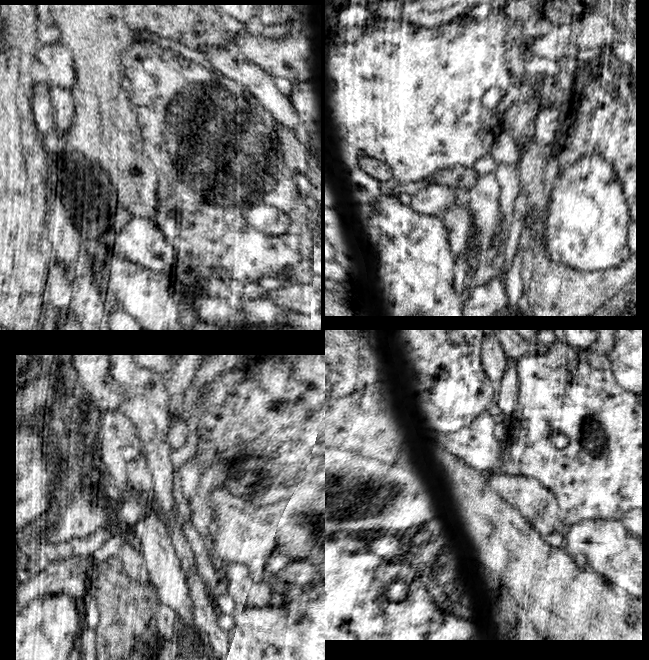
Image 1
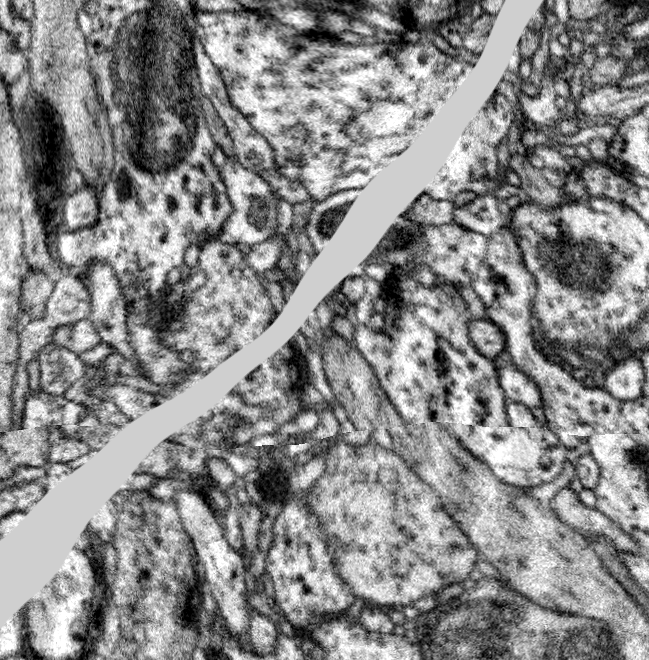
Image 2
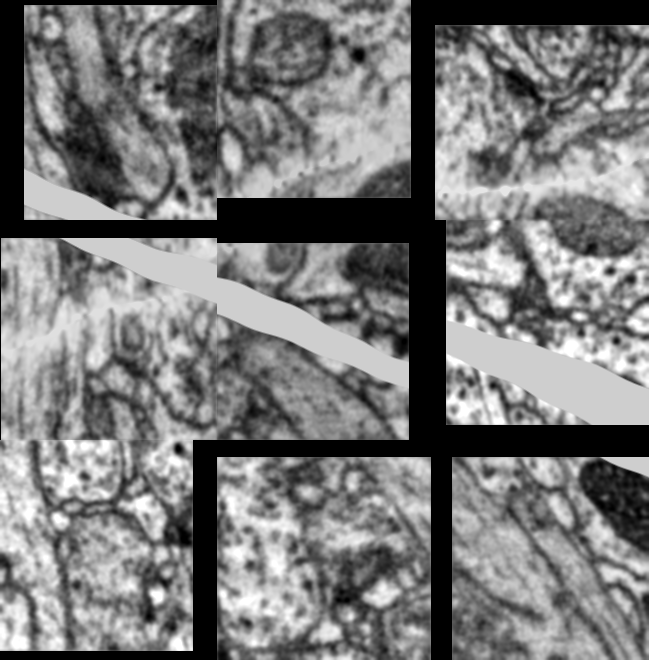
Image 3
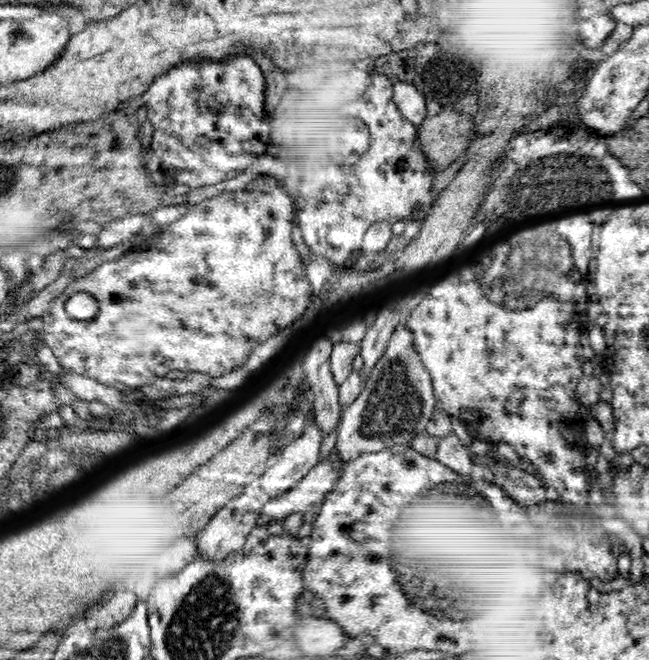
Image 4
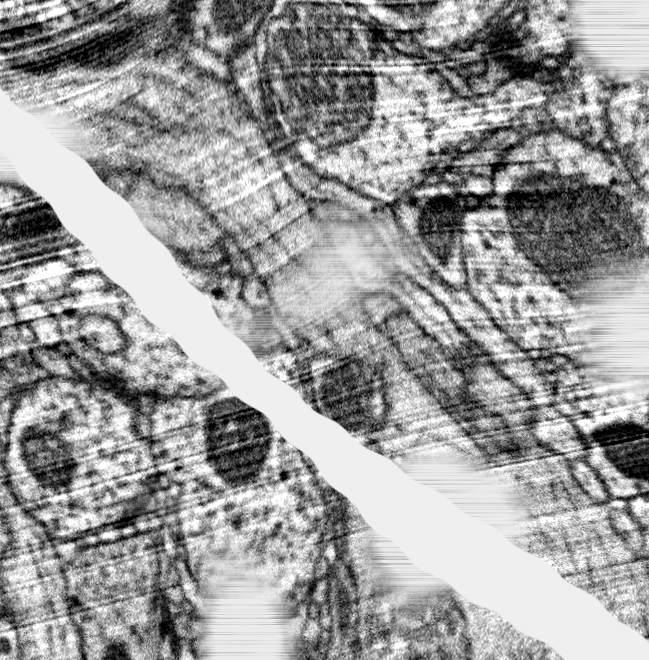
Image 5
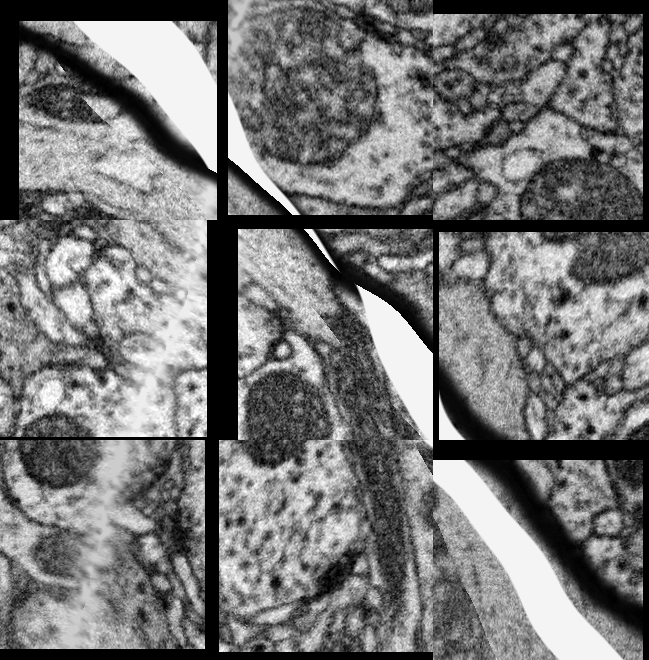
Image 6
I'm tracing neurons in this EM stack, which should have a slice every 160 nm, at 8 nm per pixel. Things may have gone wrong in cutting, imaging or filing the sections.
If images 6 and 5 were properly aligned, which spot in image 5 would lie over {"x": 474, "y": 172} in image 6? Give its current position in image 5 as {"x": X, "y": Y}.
{"x": 471, "y": 166}

